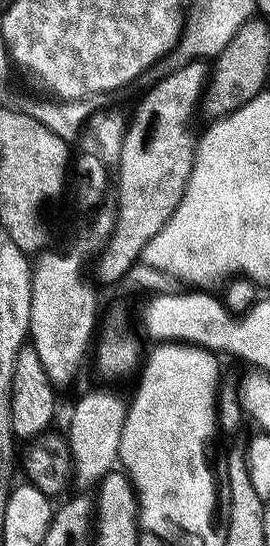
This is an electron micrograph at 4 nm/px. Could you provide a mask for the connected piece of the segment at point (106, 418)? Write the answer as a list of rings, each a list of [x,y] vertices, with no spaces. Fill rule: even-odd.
[[[93,391],[76,405],[67,440],[74,461],[75,483],[83,488],[80,490],[96,488],[118,466],[128,408],[128,404],[125,401],[123,403],[119,396],[107,391]]]

